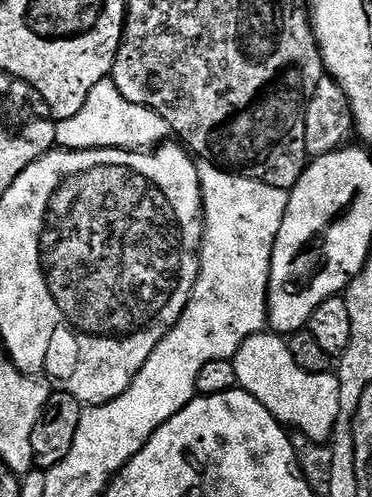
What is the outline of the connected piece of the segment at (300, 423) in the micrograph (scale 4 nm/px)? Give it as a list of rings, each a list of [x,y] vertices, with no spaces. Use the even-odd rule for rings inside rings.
[[[274,332],[257,333],[244,340],[232,358],[237,383],[241,391],[252,394],[286,429],[306,436],[316,444],[324,444],[332,437],[339,418],[339,382],[332,371],[308,372],[300,368],[284,340],[284,337]]]

